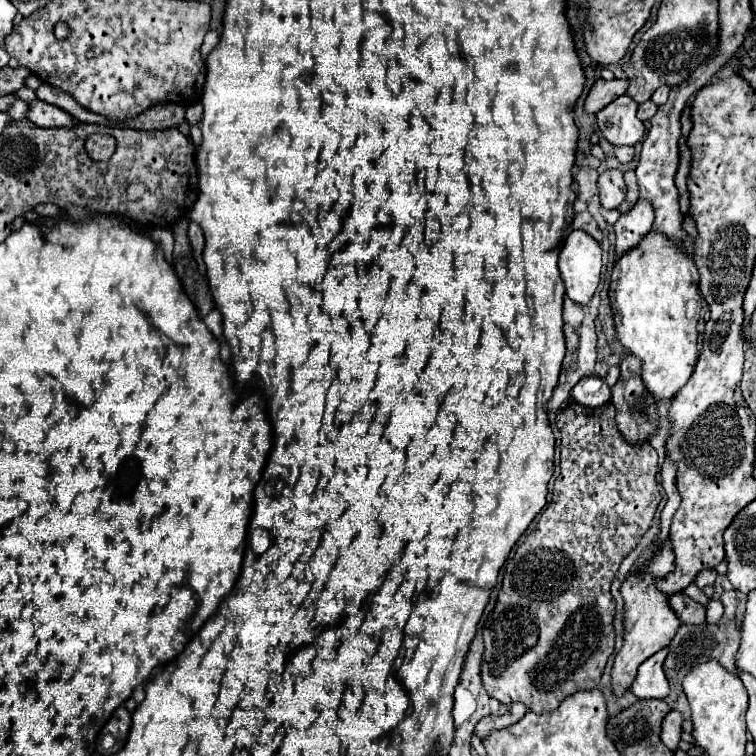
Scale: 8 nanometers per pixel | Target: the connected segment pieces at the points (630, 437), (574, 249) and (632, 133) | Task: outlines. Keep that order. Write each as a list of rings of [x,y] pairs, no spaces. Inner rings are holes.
[[[627,355],[621,363],[621,379],[611,389],[613,391],[613,405],[617,409],[617,427],[623,439],[627,439],[631,445],[641,445],[643,441],[649,441],[657,429],[659,429],[659,409],[657,399],[647,391],[647,387],[641,381],[641,363],[639,357]]]
[[[571,231],[559,253],[559,271],[567,297],[575,303],[589,303],[601,275],[601,247],[585,231]]]
[[[621,95],[603,107],[597,113],[597,125],[611,145],[637,145],[645,135],[645,125],[637,117],[637,103],[629,95]]]

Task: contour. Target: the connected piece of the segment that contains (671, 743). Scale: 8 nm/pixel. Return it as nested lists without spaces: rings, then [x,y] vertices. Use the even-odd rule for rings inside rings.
[[[671,711],[669,715],[665,715],[663,725],[661,725],[661,739],[663,743],[671,749],[677,751],[679,743],[681,743],[681,725],[683,725],[683,715],[679,711]]]

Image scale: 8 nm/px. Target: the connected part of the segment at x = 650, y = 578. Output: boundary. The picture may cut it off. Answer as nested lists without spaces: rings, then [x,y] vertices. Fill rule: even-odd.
[[[667,537],[663,545],[659,547],[659,551],[641,567],[641,571],[637,575],[629,575],[625,583],[621,585],[621,595],[625,599],[625,639],[623,639],[621,651],[615,657],[615,665],[611,671],[615,695],[623,695],[625,689],[631,687],[631,683],[637,677],[639,665],[651,655],[655,655],[659,649],[669,645],[681,625],[679,617],[667,603],[669,593],[657,591],[657,585],[655,585],[657,579],[669,575],[673,569],[675,569],[675,553],[671,547],[671,539]]]

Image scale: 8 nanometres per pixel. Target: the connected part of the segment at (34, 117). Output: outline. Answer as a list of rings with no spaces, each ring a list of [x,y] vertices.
[[[39,99],[29,101],[27,121],[35,123],[37,127],[69,127],[73,123],[73,119],[63,109]]]

